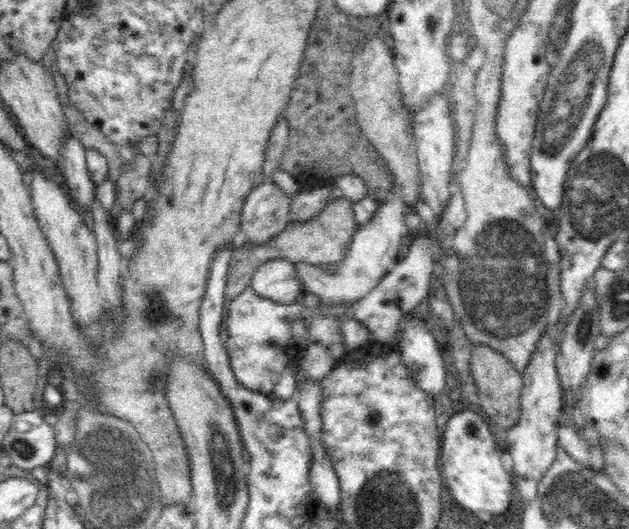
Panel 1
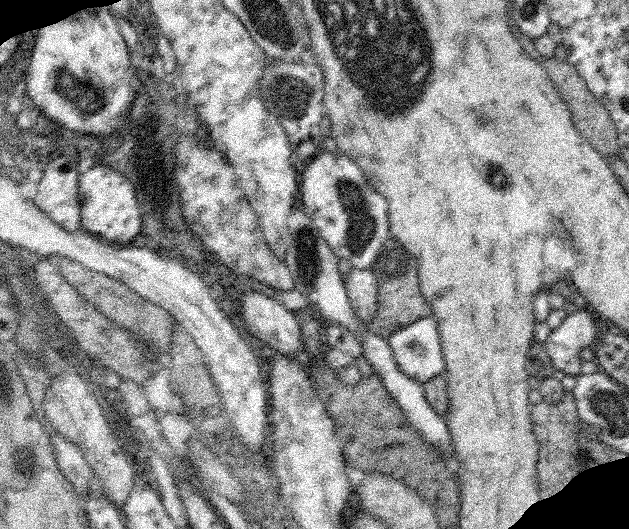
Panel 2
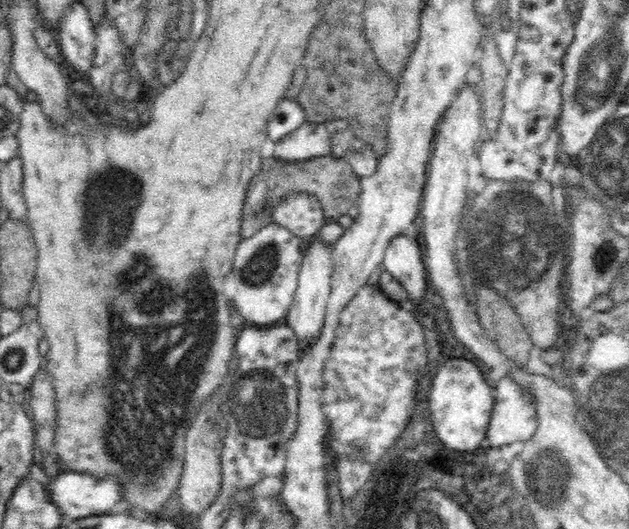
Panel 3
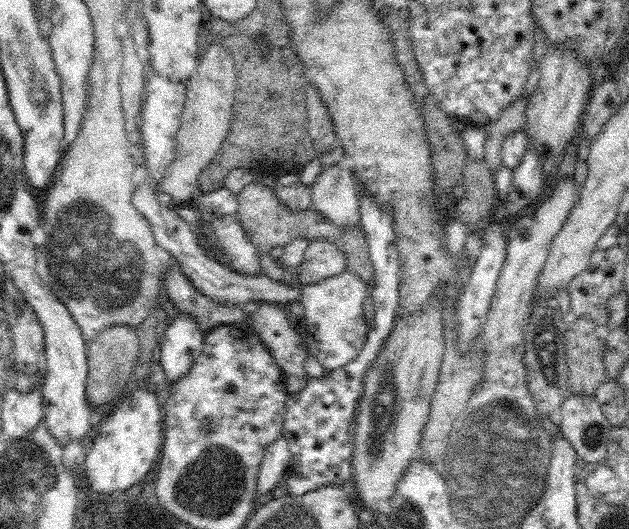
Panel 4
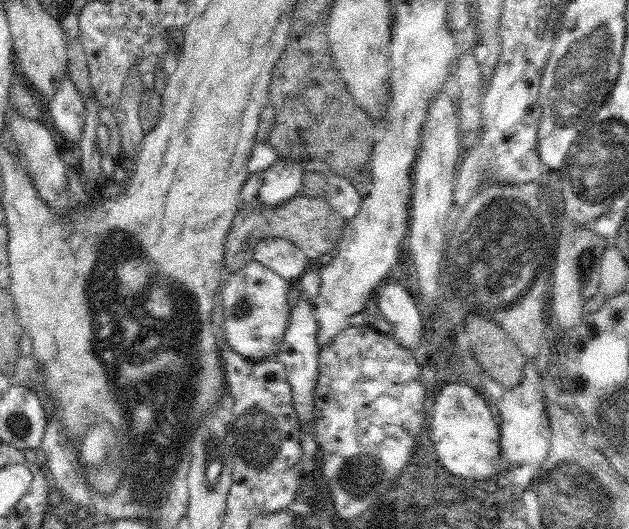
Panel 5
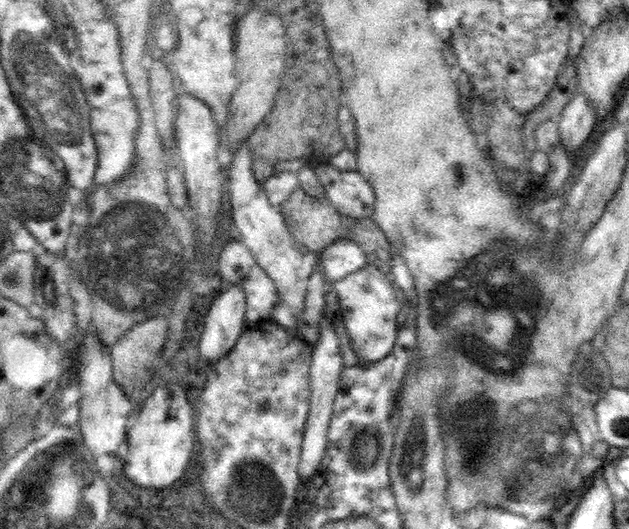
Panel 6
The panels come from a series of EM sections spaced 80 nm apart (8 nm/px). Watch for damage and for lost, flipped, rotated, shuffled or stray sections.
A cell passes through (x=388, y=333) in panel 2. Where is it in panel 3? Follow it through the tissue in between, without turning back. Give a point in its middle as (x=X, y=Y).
(x=333, y=182)

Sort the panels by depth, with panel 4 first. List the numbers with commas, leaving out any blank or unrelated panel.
4, 1, 6, 5, 3, 2

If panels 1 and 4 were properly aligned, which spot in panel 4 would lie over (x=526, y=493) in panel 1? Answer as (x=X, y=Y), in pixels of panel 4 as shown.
(x=74, y=464)

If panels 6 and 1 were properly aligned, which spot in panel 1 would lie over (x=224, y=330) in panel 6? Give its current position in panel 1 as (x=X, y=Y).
(x=419, y=350)

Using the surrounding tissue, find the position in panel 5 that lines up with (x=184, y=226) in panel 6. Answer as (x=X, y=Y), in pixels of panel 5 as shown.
(x=451, y=233)

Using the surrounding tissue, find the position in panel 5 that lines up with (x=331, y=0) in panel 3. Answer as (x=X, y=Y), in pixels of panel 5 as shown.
(x=292, y=27)

